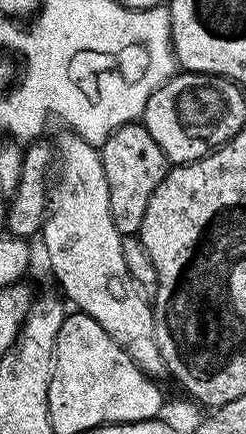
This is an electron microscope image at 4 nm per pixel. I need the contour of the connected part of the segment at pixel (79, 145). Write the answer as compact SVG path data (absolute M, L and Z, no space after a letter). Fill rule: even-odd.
M64 133L58 143L58 175L60 171L60 192L55 192L50 214L44 220L42 240L44 251L48 254L48 267L54 278L60 282L63 298L72 303L77 312L88 315L112 340L125 351L128 356L149 377L160 377L165 374L164 358L156 344L154 329L154 303L149 292L126 269L126 257L122 257L122 237L114 225L114 217L110 213L110 185L106 185L106 169L102 169L102 157L99 150L91 147L81 135Z

